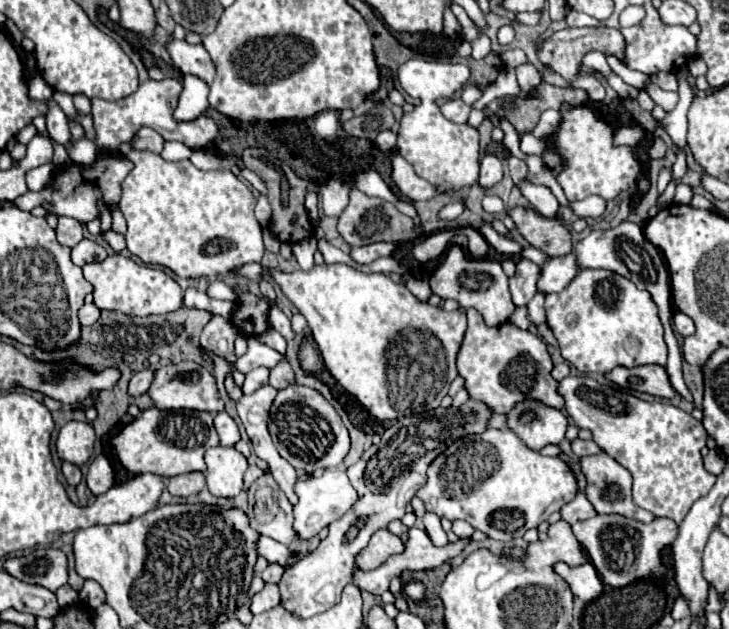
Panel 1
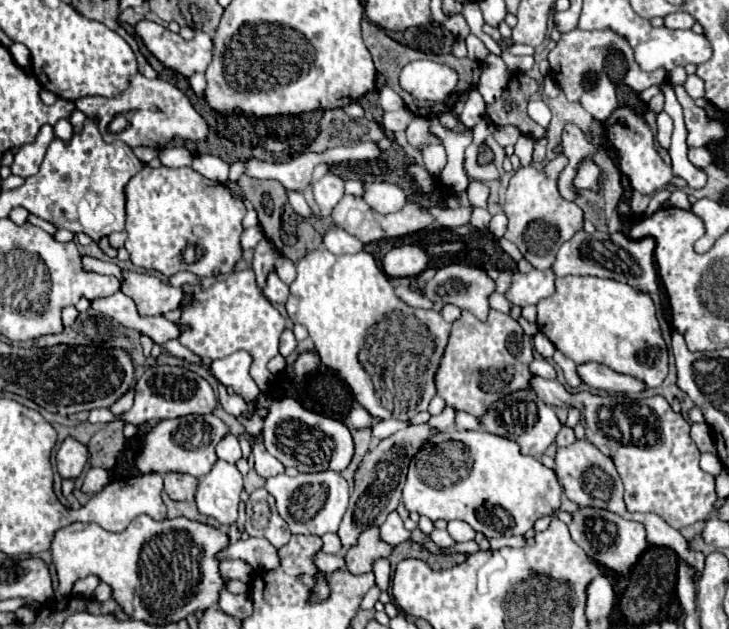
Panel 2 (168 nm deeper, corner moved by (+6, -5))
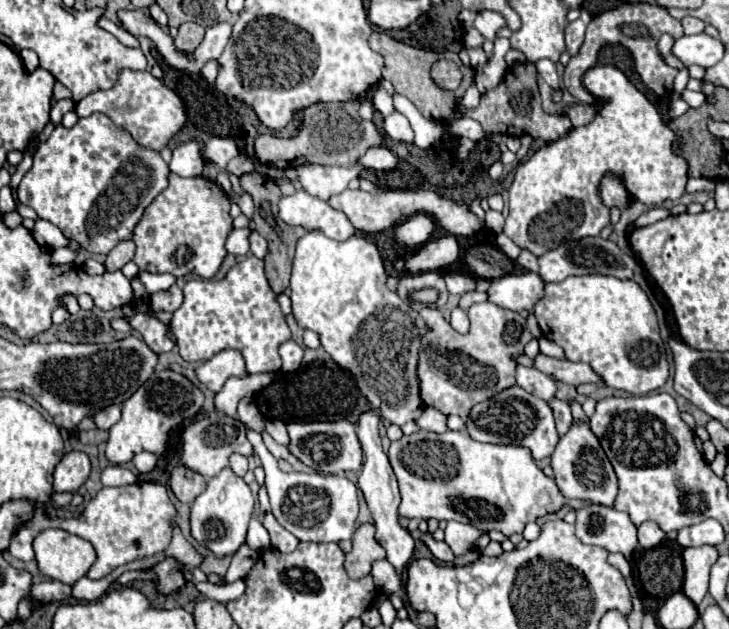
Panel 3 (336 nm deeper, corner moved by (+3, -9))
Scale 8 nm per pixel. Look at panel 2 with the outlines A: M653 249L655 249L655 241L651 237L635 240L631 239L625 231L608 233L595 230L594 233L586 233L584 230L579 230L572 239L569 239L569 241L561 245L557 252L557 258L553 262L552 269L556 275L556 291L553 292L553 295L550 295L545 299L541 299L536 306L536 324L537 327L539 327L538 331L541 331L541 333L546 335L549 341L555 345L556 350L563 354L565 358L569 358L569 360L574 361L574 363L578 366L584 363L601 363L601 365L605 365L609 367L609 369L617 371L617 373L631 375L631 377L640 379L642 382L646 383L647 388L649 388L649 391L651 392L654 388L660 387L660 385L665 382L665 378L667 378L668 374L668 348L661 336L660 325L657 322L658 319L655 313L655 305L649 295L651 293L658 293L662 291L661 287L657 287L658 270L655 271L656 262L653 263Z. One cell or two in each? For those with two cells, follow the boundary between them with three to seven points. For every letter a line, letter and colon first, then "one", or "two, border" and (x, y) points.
A: two, border (556, 278), (567, 274), (612, 278), (628, 283), (636, 290), (644, 291), (648, 294)

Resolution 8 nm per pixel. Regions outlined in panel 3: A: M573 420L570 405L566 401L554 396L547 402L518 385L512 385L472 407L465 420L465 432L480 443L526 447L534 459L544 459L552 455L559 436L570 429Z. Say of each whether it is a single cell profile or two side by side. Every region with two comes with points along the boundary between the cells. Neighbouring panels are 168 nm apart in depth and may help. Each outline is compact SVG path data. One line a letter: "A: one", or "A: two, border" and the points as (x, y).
A: two, border (548, 402), (547, 405), (551, 409), (555, 429), (559, 435)

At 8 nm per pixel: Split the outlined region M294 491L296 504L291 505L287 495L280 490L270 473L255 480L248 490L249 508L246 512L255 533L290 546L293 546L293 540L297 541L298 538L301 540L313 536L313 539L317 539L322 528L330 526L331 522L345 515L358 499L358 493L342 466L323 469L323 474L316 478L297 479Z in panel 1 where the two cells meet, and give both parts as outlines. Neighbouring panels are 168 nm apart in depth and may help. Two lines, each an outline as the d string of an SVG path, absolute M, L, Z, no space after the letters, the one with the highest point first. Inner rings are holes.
M342 466L323 469L323 474L316 478L310 477L308 480L297 479L294 486L296 494L296 504L292 505L294 516L294 530L299 540L302 538L317 539L322 528L331 525L331 522L340 519L351 509L358 499L358 493L351 484L346 474L346 469Z
M270 473L263 474L250 486L248 501L246 515L255 533L293 546L298 535L294 530L292 505Z

